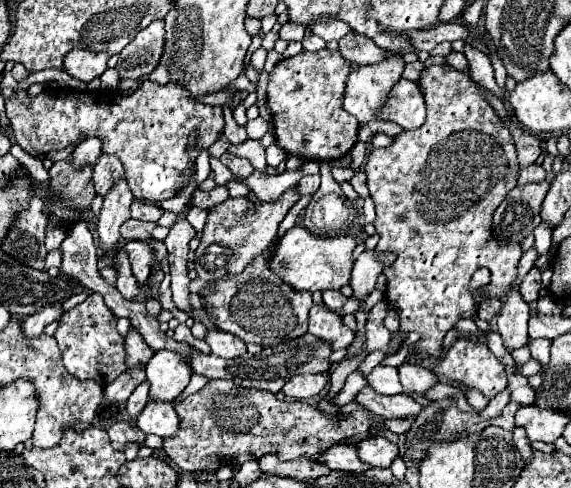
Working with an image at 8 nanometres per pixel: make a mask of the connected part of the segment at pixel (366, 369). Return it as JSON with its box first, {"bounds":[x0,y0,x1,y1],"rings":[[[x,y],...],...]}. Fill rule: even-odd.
{"bounds":[358,353,386,377],"rings":[[[370,353],[360,365],[358,365],[358,371],[364,375],[364,377],[368,377],[368,373],[376,367],[376,365],[380,365],[380,361],[384,359],[386,355],[382,355],[382,353]]]}

